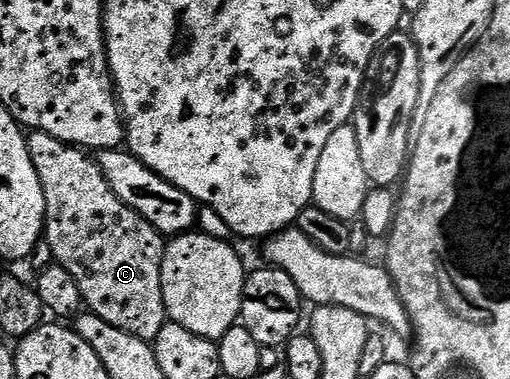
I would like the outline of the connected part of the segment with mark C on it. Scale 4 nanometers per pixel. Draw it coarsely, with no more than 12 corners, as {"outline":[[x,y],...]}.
{"outline":[[29,131],[43,239],[87,311],[149,342],[165,237],[85,149]]}

